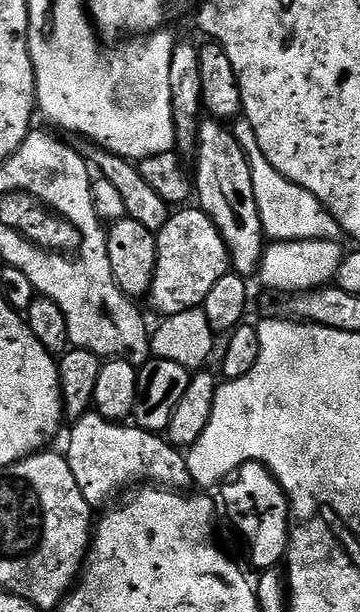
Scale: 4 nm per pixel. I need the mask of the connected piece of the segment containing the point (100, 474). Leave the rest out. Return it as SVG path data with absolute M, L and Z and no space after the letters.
M94 411L77 419L70 428L71 434L67 437L65 448L69 471L73 471L73 479L77 479L81 495L85 495L93 507L106 506L106 501L114 493L122 494L130 481L154 483L175 491L192 488L191 472L184 450L171 444L166 436L150 433L131 423L110 421Z

